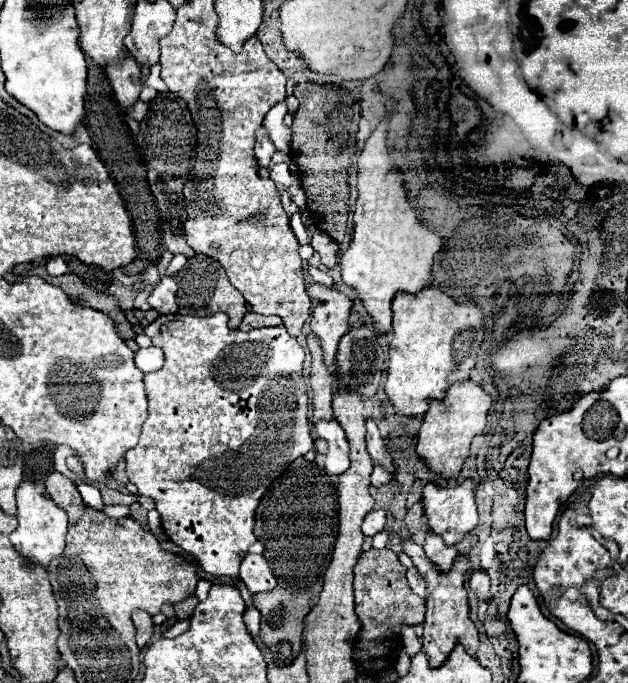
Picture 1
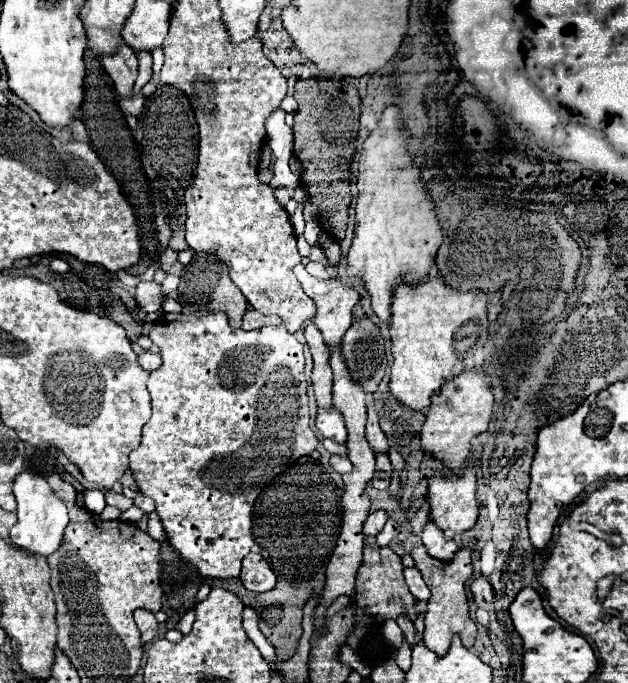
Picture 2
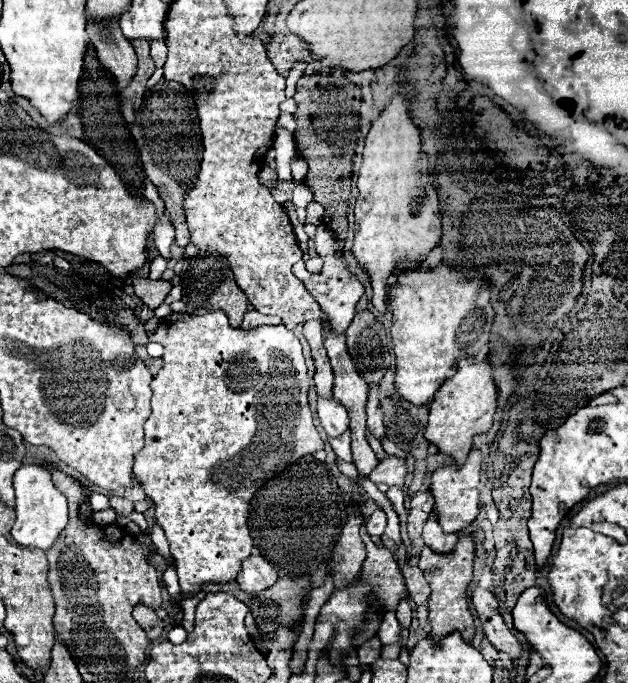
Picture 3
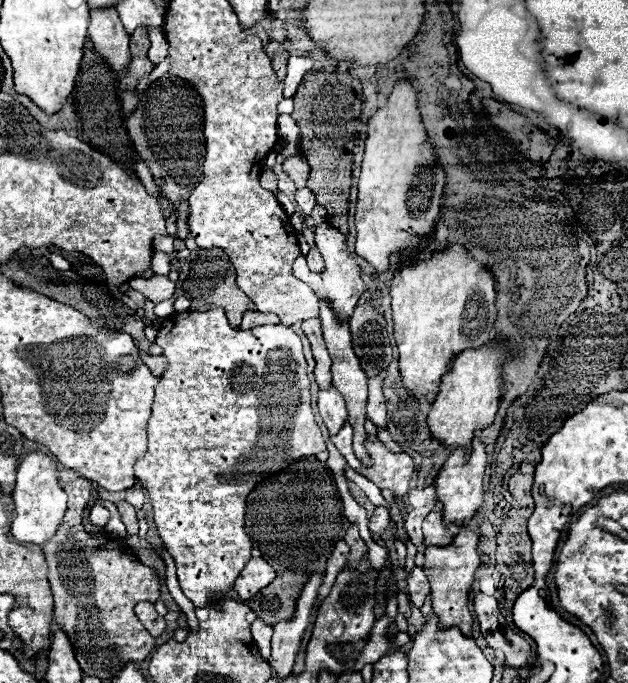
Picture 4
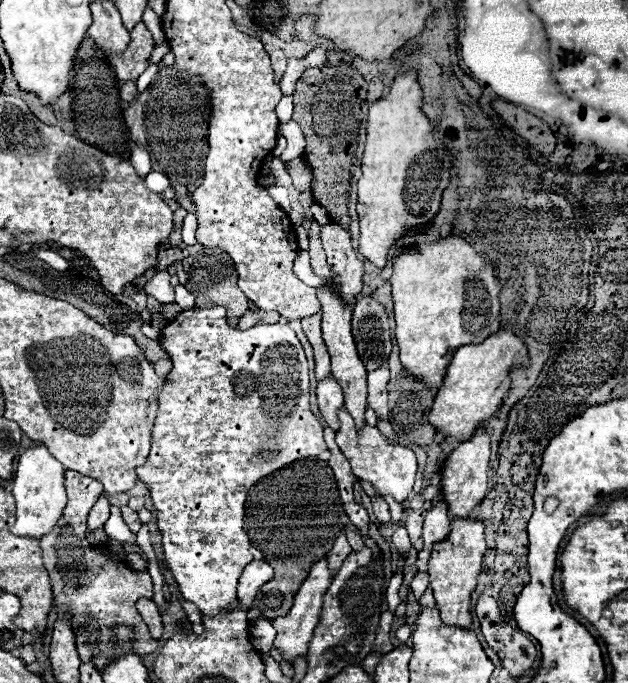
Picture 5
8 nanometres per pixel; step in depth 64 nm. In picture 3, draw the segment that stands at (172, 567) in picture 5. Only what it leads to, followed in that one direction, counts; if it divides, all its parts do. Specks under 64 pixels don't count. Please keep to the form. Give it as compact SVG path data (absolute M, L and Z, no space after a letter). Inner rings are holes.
M222 310L204 316L170 314L166 318L176 320L162 320L150 336L150 342L164 346L164 366L150 382L154 394L152 416L144 424L144 448L134 456L134 476L154 502L154 518L170 542L180 588L184 592L196 592L202 584L230 582L238 576L242 560L250 556L254 546L248 530L248 510L256 490L298 458L322 450L324 442L312 424L308 400L300 400L300 412L292 416L292 424L268 424L260 416L260 408L256 408L256 392L242 392L242 380L252 372L252 356L248 352L284 356L284 360L292 360L296 372L306 372L302 344L292 330L282 324L258 326L254 330L232 328Z

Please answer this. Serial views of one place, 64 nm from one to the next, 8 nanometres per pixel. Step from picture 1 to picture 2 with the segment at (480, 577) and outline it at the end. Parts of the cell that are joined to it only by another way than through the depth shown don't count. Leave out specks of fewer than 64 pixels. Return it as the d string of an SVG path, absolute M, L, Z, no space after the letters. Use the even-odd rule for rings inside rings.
M484 576L474 578L472 584L470 584L470 590L472 590L474 600L476 600L478 606L484 606L484 608L486 608L486 606L494 600L494 596L492 596L492 586L490 586L490 582L488 582Z

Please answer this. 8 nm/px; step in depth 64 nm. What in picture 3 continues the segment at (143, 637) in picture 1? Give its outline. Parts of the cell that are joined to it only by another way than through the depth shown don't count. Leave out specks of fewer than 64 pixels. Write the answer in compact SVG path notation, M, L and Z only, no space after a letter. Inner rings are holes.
M136 606L134 608L134 620L140 624L140 628L146 632L146 636L150 640L156 640L164 628L164 622L148 606Z

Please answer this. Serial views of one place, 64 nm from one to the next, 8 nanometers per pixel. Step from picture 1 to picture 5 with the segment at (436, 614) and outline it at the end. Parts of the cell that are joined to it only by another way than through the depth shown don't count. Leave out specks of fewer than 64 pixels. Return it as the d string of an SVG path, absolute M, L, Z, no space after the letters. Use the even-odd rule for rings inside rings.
M454 518L450 536L444 542L436 542L432 546L430 560L428 560L428 576L430 576L430 588L434 592L436 608L440 610L444 624L458 626L458 628L470 626L472 622L470 594L476 588L476 578L482 570L484 552L486 552L484 524L468 518Z

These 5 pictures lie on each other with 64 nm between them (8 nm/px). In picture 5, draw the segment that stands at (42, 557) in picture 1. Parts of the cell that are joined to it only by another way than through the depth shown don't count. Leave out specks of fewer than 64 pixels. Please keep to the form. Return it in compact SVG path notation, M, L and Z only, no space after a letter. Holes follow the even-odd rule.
M46 446L28 448L16 468L16 476L12 482L12 494L16 498L16 522L10 528L14 536L26 536L40 540L48 534L62 516L66 506L66 488L64 488L64 472L66 468L46 450Z

